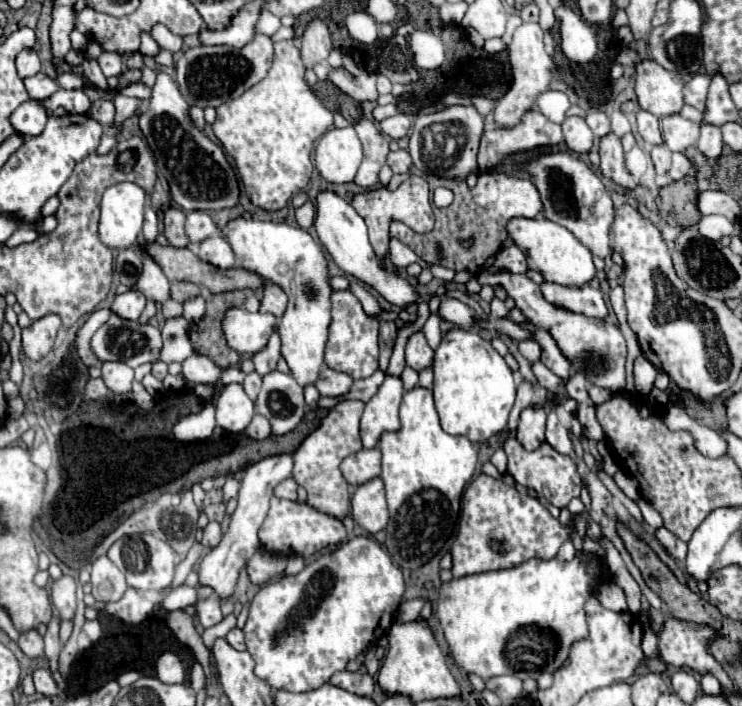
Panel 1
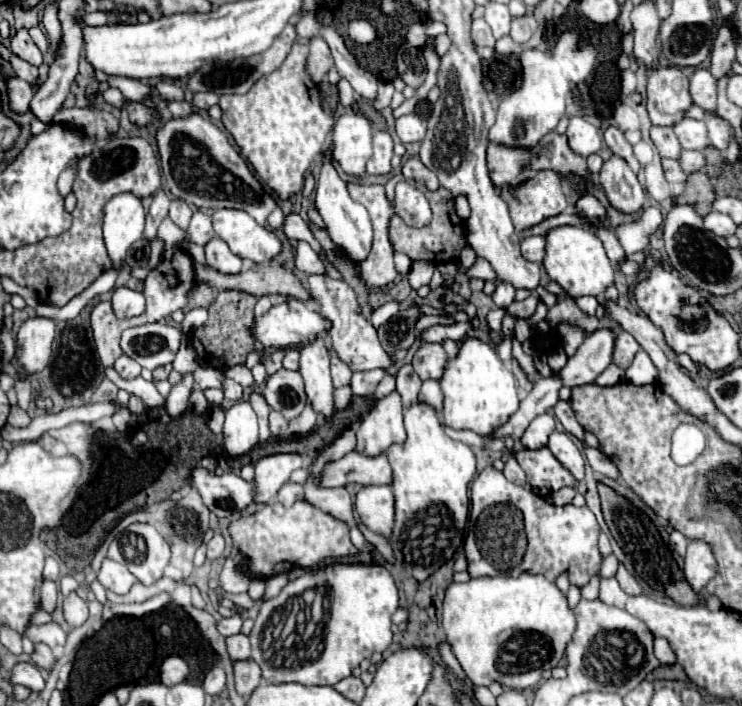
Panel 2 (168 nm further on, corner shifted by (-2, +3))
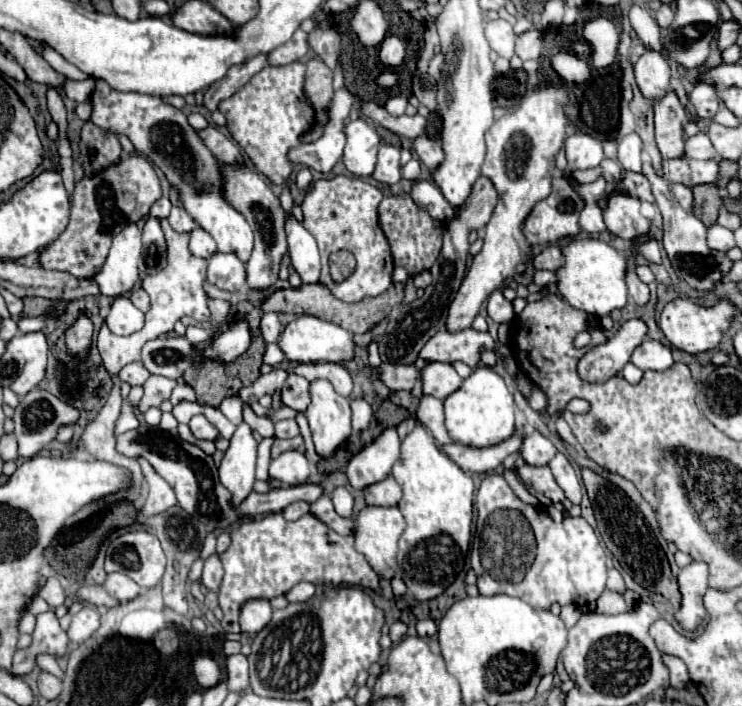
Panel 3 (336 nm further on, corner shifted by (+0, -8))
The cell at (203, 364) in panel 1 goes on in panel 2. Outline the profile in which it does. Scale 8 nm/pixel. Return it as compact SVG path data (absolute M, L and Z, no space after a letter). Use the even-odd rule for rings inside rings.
M223 378L223 382L225 382L223 392L225 392L225 398L227 398L229 402L237 402L237 400L243 398L243 388L241 388L237 382L233 382L231 378Z

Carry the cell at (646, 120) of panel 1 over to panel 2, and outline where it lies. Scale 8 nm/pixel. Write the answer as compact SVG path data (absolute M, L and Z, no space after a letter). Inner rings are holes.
M653 126L651 128L651 140L657 146L659 154L663 158L673 158L679 160L681 156L681 144L673 132L673 128L665 128L665 126Z

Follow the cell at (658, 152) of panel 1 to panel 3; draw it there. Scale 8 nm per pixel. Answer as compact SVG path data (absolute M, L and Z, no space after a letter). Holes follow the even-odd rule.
M671 183L671 191L673 191L673 195L677 197L679 205L681 205L685 211L691 211L691 207L693 207L691 189L685 187L685 185L681 185L681 183Z

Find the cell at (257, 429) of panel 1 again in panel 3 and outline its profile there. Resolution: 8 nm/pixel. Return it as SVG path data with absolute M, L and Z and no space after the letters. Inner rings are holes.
M283 419L275 423L275 437L277 439L291 439L299 435L299 427L295 423L295 419Z

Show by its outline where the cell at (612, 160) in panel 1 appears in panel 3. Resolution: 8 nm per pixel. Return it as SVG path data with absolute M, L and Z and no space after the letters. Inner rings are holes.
M619 189L607 197L607 205L603 207L603 219L611 233L621 239L635 239L649 231L649 219L641 215L641 201L627 191Z

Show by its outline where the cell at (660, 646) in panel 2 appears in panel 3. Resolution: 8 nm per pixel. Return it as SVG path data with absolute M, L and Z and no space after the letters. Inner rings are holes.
M663 653L663 663L665 663L665 667L669 669L669 675L671 675L671 687L685 687L689 683L687 667L679 657Z

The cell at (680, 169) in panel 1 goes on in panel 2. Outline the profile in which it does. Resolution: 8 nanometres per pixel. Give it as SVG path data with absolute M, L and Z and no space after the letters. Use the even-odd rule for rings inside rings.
M683 150L681 158L679 158L679 164L687 174L699 172L699 170L705 168L705 154L703 152L695 152L695 150Z

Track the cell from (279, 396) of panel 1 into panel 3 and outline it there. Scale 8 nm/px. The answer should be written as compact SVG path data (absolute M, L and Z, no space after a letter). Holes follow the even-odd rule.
M291 373L281 387L281 403L303 413L309 403L309 381Z

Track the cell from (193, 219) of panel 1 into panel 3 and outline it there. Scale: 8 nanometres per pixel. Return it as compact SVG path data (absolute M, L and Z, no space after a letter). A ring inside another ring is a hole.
M197 227L197 229L193 229L193 231L191 231L189 251L191 251L195 257L209 259L209 257L211 257L211 255L217 251L217 247L215 247L213 237L211 237L211 235L209 235L205 229Z

